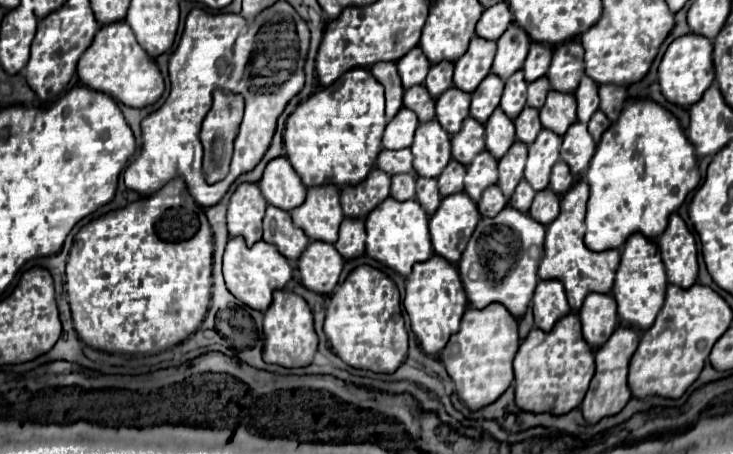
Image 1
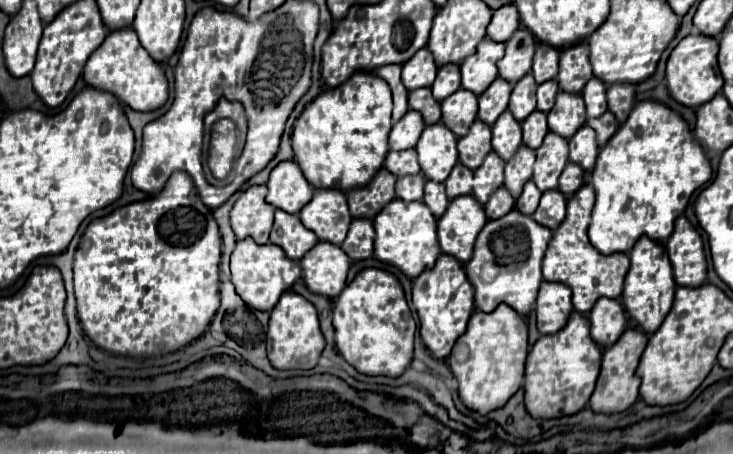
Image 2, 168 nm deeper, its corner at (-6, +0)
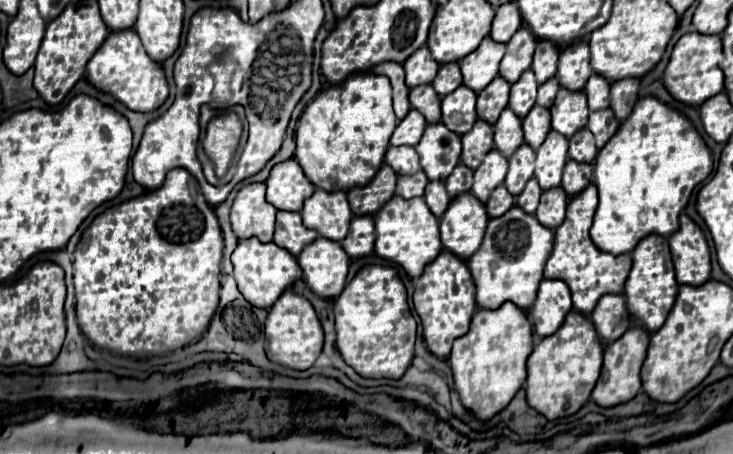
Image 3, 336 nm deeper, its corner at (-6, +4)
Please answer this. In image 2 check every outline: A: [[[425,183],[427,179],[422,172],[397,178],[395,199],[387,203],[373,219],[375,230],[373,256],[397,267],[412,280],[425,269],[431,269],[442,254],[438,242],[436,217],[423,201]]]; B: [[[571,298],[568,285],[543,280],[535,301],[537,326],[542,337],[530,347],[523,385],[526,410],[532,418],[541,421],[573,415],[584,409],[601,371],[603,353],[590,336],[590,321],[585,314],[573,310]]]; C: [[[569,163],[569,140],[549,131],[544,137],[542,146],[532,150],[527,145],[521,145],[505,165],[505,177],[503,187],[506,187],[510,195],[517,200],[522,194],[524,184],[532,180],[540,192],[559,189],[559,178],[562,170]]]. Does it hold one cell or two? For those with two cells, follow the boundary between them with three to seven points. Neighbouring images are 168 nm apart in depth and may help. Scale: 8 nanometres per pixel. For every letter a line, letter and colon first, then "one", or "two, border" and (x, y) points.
A: two, border (395, 198), (406, 202), (422, 200)
B: two, border (572, 309), (562, 328), (542, 336)
C: two, border (535, 150), (532, 165), (531, 179)

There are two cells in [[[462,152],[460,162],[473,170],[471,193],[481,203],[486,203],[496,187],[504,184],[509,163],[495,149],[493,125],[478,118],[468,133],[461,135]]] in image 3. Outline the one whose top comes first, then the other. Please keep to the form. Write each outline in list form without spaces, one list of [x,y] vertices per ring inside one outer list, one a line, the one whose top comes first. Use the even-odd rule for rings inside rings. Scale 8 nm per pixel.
[[[478,118],[472,129],[461,135],[461,145],[460,162],[470,169],[476,170],[489,151],[495,148],[493,125]]]
[[[492,148],[484,157],[480,166],[473,170],[473,184],[471,193],[479,199],[481,203],[486,203],[496,187],[504,184],[509,163],[506,157]]]

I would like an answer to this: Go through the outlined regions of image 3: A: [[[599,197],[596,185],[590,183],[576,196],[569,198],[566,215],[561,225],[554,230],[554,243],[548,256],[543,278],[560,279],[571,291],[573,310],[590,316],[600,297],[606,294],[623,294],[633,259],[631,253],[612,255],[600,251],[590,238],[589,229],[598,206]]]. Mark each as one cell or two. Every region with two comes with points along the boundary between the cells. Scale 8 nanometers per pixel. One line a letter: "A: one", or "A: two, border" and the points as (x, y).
A: one

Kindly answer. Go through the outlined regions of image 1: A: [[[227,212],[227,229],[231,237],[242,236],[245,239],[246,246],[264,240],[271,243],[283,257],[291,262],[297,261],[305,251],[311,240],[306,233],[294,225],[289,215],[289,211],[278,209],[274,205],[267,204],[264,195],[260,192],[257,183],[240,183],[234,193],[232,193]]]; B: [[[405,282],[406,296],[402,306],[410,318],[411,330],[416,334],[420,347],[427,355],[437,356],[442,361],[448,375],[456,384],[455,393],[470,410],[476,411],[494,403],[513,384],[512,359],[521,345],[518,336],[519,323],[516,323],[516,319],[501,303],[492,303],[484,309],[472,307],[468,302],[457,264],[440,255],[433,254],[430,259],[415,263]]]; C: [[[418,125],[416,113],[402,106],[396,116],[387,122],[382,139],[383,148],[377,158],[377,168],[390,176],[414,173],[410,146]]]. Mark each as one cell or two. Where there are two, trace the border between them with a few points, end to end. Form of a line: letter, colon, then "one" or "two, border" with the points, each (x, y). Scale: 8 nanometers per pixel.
A: two, border (267, 204), (262, 218), (263, 239)
B: two, border (469, 304), (461, 316), (457, 331), (448, 339), (437, 354), (438, 356)
C: two, border (382, 148), (396, 149), (409, 148)

